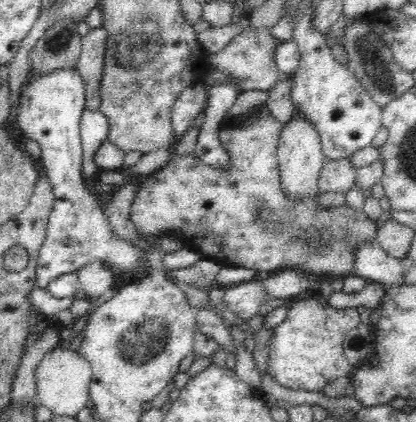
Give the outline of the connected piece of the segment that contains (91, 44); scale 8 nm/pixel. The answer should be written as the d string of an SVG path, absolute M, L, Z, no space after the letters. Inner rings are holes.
M102 27L90 29L87 35L82 37L82 51L76 66L84 81L86 107L93 111L97 111L101 105L99 85L104 71L107 36Z

